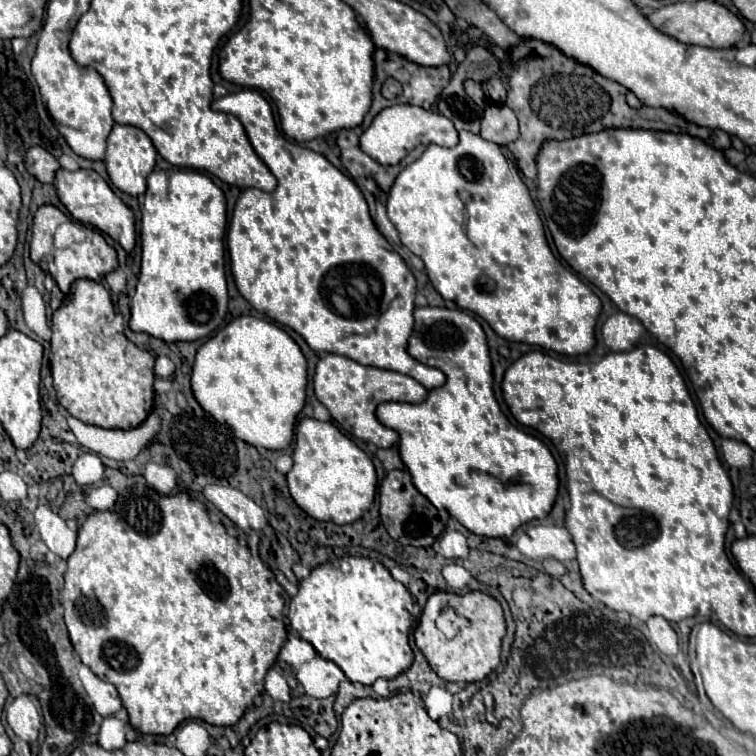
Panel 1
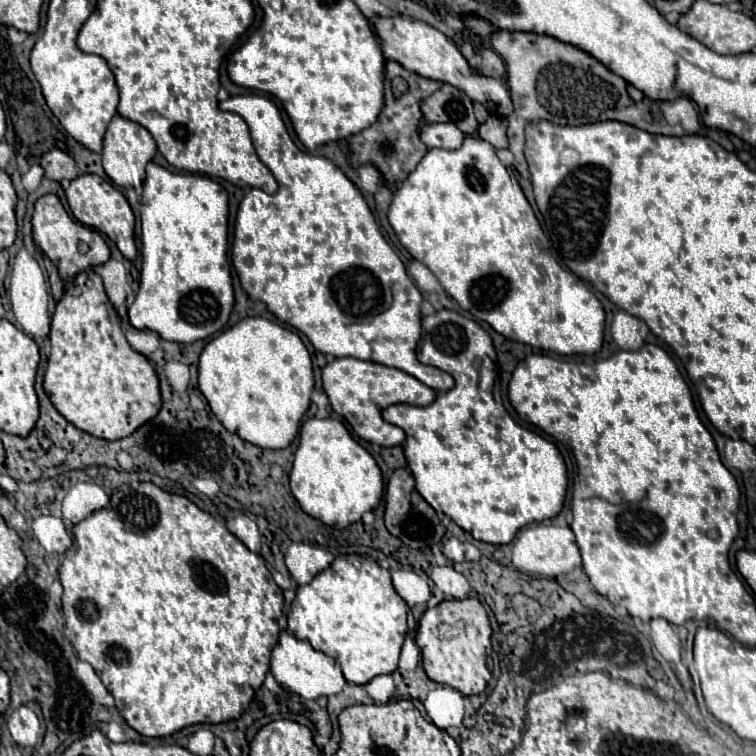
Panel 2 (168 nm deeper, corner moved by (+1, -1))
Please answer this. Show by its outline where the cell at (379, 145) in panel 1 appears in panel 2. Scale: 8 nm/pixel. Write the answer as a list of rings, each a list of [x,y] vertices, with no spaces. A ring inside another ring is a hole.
[[[446,122],[446,124],[426,124],[420,130],[420,140],[428,148],[456,150],[458,146],[462,146],[464,134],[452,122]]]

